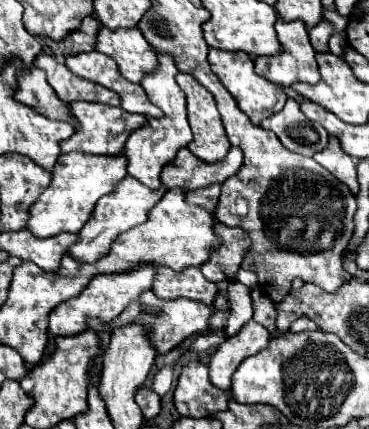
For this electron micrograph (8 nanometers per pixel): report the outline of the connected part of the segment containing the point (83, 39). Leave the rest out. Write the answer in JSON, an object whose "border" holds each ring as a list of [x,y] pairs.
{"border":[[[86,16],[78,30],[70,32],[64,40],[54,42],[50,38],[44,38],[44,44],[56,54],[56,56],[68,56],[68,54],[80,54],[94,50],[96,44],[96,32],[100,30],[100,20],[96,16]]]}

